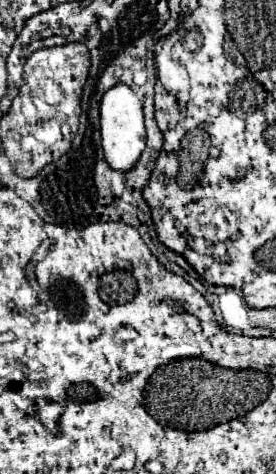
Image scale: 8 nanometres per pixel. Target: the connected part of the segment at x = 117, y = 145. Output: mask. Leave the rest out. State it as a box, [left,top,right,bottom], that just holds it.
[101,83,147,173]

